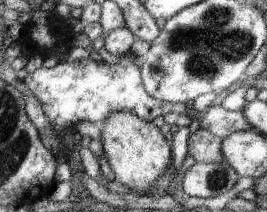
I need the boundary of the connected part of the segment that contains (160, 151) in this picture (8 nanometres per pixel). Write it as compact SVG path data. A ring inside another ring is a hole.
M131 111L112 112L103 124L100 141L115 180L127 186L130 192L150 194L149 189L155 186L159 176L172 163L171 144L167 142L165 135L155 124L139 118Z

